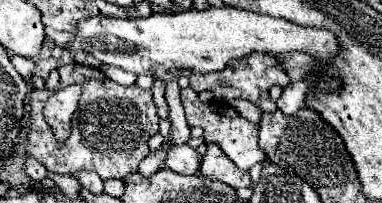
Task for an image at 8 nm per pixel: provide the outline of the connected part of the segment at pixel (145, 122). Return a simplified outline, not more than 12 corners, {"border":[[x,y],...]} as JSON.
{"border":[[81,64],[59,70],[83,88],[57,148],[29,116],[27,154],[49,172],[135,172],[159,132],[151,92]]}

